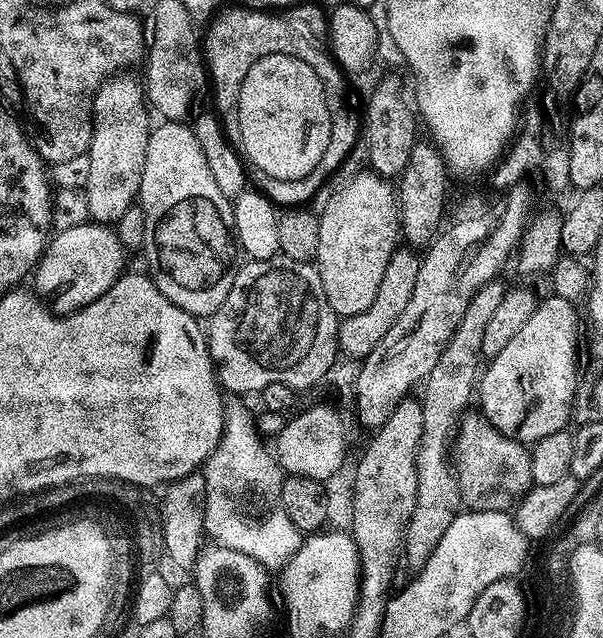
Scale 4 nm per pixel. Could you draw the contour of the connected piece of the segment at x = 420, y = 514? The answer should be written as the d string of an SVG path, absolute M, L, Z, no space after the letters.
M497 283L483 286L471 299L471 303L467 303L467 311L463 311L463 319L459 319L455 335L451 335L447 347L436 354L437 362L430 367L429 374L424 374L423 388L420 390L422 393L419 393L423 407L423 435L419 435L419 447L415 455L417 498L415 511L411 511L411 519L405 528L403 542L404 564L406 561L413 571L420 571L427 559L431 559L431 551L435 551L447 527L451 527L458 513L462 512L461 492L451 464L451 442L463 414L470 408L469 400L472 397L474 400L479 385L477 357L482 356L483 331L487 331L504 298L505 289L497 286Z

